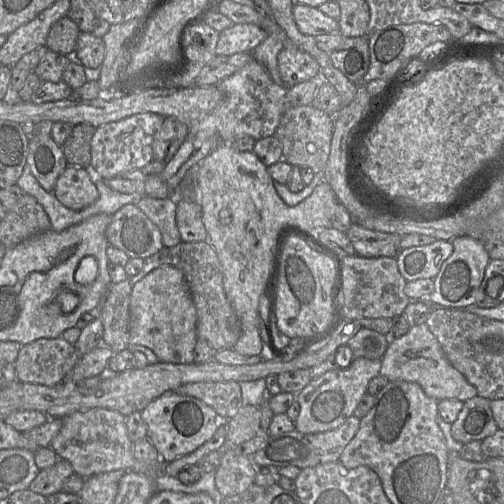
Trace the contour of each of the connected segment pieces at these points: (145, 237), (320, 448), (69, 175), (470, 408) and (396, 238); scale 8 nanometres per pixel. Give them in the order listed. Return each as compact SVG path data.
M135 204L123 206L112 216L105 236L109 244L121 249L127 253L130 258L140 257L146 259L159 252L164 247L162 234L157 225Z
M352 415L341 426L333 430L315 434L303 434L294 429L277 436L270 436L266 443L252 455L253 462L256 466L274 465L282 467L293 465L302 470L338 461L347 444L356 435L359 426L360 418Z
M71 165L57 179L53 194L64 206L74 211L91 206L99 197L88 171Z
M476 395L464 402L457 419L451 424L451 435L457 442L467 444L482 441L499 429L490 407L491 400Z
M353 223L346 232L356 256L360 257L397 257L402 236L370 230Z

